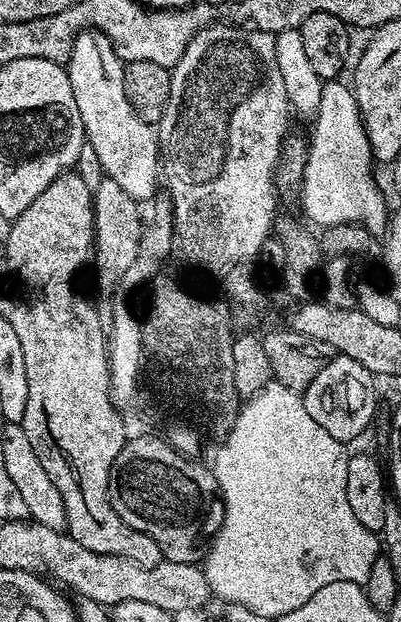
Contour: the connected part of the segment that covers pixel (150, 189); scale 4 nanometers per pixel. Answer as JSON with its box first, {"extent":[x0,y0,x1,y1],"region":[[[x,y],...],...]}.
{"extent":[68,28,160,203],"region":[[[93,28],[81,30],[74,41],[68,69],[72,96],[76,96],[76,108],[79,109],[80,118],[83,120],[85,141],[90,150],[94,149],[94,154],[98,157],[99,164],[102,165],[101,173],[120,184],[120,187],[124,188],[124,191],[128,192],[128,195],[137,203],[145,203],[145,198],[153,199],[159,193],[157,192],[158,186],[160,190],[158,135],[155,127],[149,122],[140,120],[132,104],[128,104],[128,92],[124,92],[124,63],[112,48],[108,36],[104,36],[99,30]]]}

